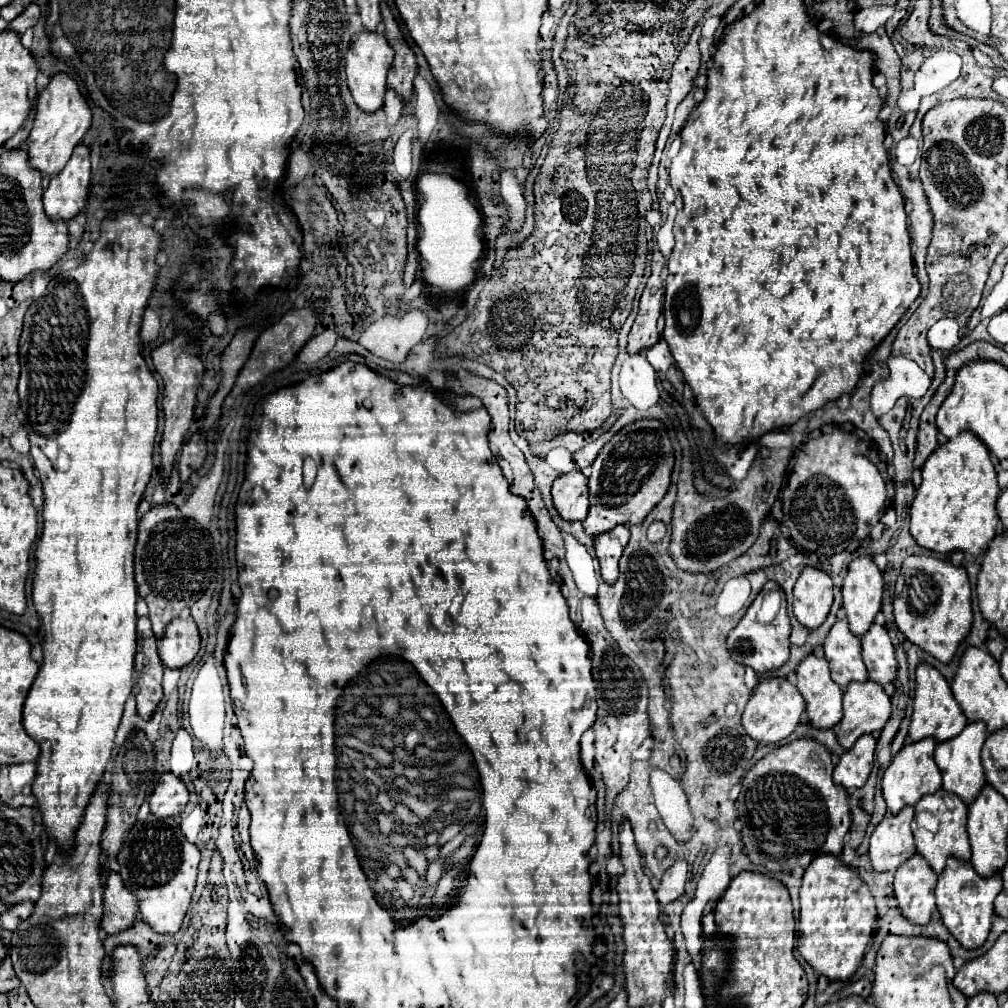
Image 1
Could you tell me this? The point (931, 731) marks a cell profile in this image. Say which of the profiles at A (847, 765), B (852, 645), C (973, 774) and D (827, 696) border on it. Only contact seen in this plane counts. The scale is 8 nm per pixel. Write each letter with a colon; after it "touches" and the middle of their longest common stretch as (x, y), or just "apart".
A: apart
B: apart
C: touches (953, 737)
D: apart

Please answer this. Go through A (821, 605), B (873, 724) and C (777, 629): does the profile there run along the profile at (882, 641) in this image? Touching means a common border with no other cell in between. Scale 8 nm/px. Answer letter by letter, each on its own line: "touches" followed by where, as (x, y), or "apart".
A: apart
B: touches (876, 682)
C: apart

